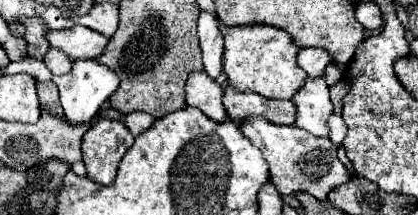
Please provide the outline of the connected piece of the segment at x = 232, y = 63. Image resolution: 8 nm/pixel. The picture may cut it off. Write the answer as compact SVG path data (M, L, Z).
M220 23L220 31L224 35L224 73L228 75L228 83L238 91L254 91L268 99L290 99L296 89L304 83L306 73L296 63L298 45L290 39L290 35L282 29L270 25L246 25L246 27L226 27Z

